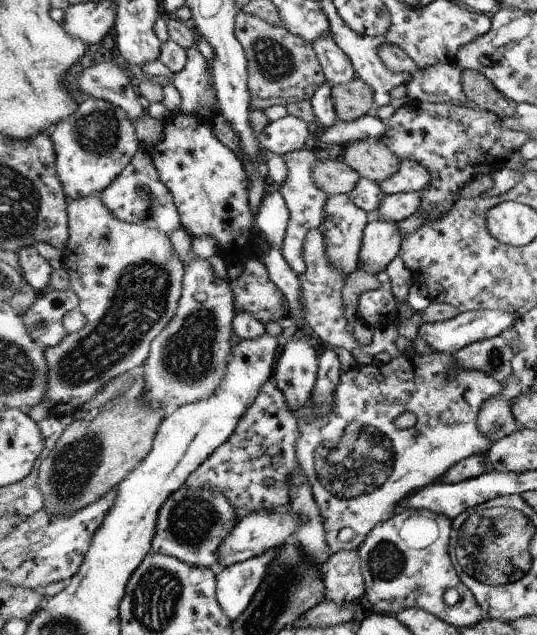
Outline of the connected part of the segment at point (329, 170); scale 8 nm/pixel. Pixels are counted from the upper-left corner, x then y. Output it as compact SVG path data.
M318 159L312 169L312 181L329 196L350 193L360 178L344 160Z

